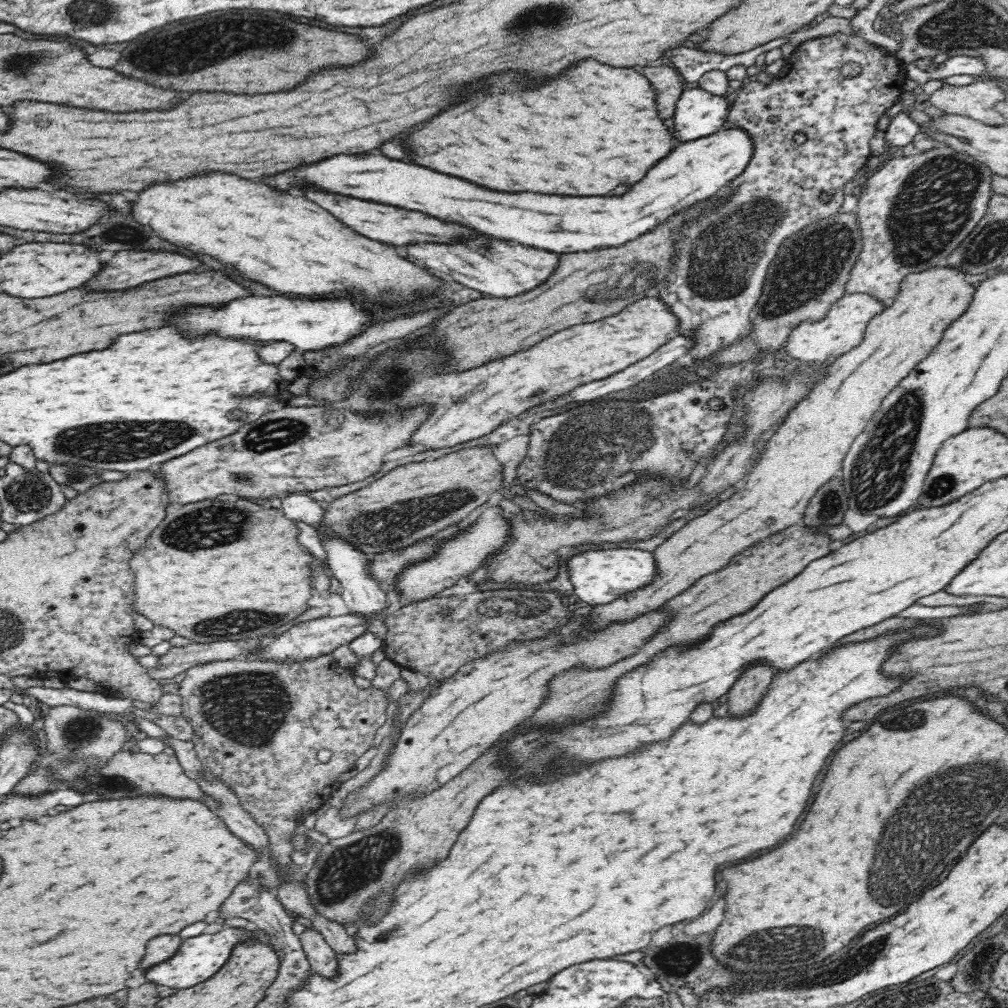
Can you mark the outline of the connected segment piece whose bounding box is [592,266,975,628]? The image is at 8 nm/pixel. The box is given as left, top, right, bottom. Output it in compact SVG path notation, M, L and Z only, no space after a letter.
M928 268L924 272L914 272L906 276L906 280L900 284L900 290L894 298L894 302L888 305L880 314L877 314L866 328L864 340L858 346L836 357L827 364L828 374L820 378L814 384L812 394L806 396L786 418L786 422L776 430L776 434L768 440L768 446L758 460L758 464L748 474L744 490L736 492L726 502L720 502L716 508L712 508L708 514L694 518L684 528L680 528L674 536L670 536L664 544L660 544L654 550L654 558L658 564L658 576L656 580L636 592L630 592L610 604L596 606L592 610L594 626L606 626L612 620L624 622L632 620L640 614L646 614L658 606L662 606L666 600L682 594L688 590L698 578L712 574L724 568L730 559L739 552L745 551L759 540L784 530L789 526L801 523L802 514L810 502L810 498L822 488L842 466L842 460L846 452L850 450L850 444L854 442L856 434L864 430L868 424L868 418L880 408L880 402L886 398L886 394L900 384L904 376L908 376L921 360L924 360L942 340L944 332L954 320L958 320L970 306L975 287L966 281L966 273L962 269Z

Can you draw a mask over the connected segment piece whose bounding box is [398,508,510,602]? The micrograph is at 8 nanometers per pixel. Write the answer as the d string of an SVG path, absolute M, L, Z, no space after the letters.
M502 508L484 510L484 514L476 520L476 524L466 534L440 546L440 552L434 558L414 564L402 572L402 576L398 580L400 602L414 602L414 600L428 598L432 594L438 594L438 592L454 586L460 578L470 576L478 566L482 566L486 562L486 558L490 554L496 552L496 548L500 548L506 542L508 534L510 534L510 528L508 528L508 520L502 516Z

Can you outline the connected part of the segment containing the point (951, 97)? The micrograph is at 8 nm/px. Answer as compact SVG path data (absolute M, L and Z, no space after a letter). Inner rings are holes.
M974 81L966 86L944 84L930 95L930 102L945 114L958 114L986 123L990 126L1005 124L1005 118L995 109L997 102L1006 98L1006 84L997 84L993 81Z

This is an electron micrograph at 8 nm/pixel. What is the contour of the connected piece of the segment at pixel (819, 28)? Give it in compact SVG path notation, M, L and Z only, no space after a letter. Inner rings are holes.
M829 16L822 22L814 23L801 30L792 32L792 34L787 35L785 38L796 48L808 40L814 40L814 38L824 37L836 32L844 33L849 36L856 35L849 19Z

